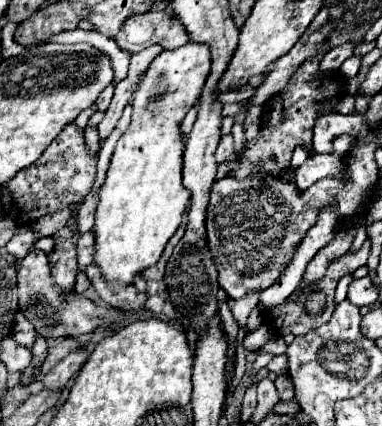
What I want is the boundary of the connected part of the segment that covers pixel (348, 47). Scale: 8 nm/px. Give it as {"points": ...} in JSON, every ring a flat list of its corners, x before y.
{"points":[[344,43,344,45,334,47,334,49,330,49,328,53,324,53,324,57,320,59,320,69,322,69,322,73,336,71,336,69,342,65,342,61,352,55,352,51,354,51,354,45,352,45,352,43]]}

